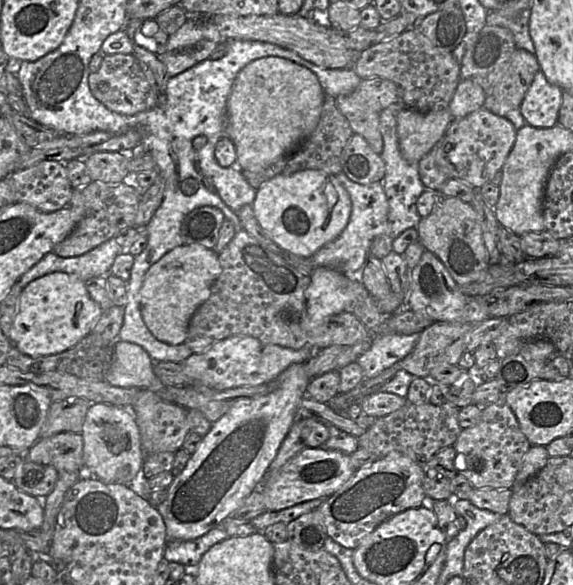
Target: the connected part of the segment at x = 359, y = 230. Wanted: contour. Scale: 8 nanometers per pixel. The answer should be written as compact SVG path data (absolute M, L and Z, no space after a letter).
M343 171L335 175L350 195L352 210L349 221L342 233L333 241L325 244L309 259L314 267L324 266L337 269L352 281L361 281L361 272L373 239L380 235L389 235L389 204L381 181L358 184L351 181Z

